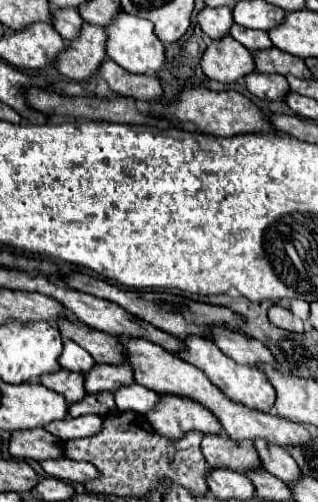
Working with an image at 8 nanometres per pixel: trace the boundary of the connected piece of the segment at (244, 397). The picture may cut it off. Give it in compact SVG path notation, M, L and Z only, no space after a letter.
M186 336L186 340L182 340L186 344L186 348L182 348L182 352L176 352L178 358L186 360L188 364L200 368L206 372L206 376L228 396L232 398L234 402L240 402L248 408L254 408L254 410L260 410L260 412L270 412L270 408L274 406L274 400L276 400L276 392L272 388L272 384L268 382L268 378L264 376L262 370L258 368L246 368L242 364L236 364L234 360L230 360L230 356L222 354L218 350L218 346L208 340L208 338L202 338L202 336Z

